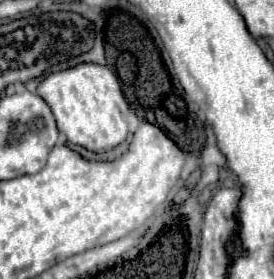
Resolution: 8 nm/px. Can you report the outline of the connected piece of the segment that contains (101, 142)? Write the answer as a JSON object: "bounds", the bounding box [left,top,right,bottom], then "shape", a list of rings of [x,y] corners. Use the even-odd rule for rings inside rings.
{"bounds":[37,63,129,151],"shape":[[[79,63],[75,67],[55,71],[41,79],[37,85],[37,95],[51,107],[57,129],[67,135],[69,143],[83,145],[91,151],[107,151],[125,141],[129,103],[125,101],[117,75],[97,63]]]}

